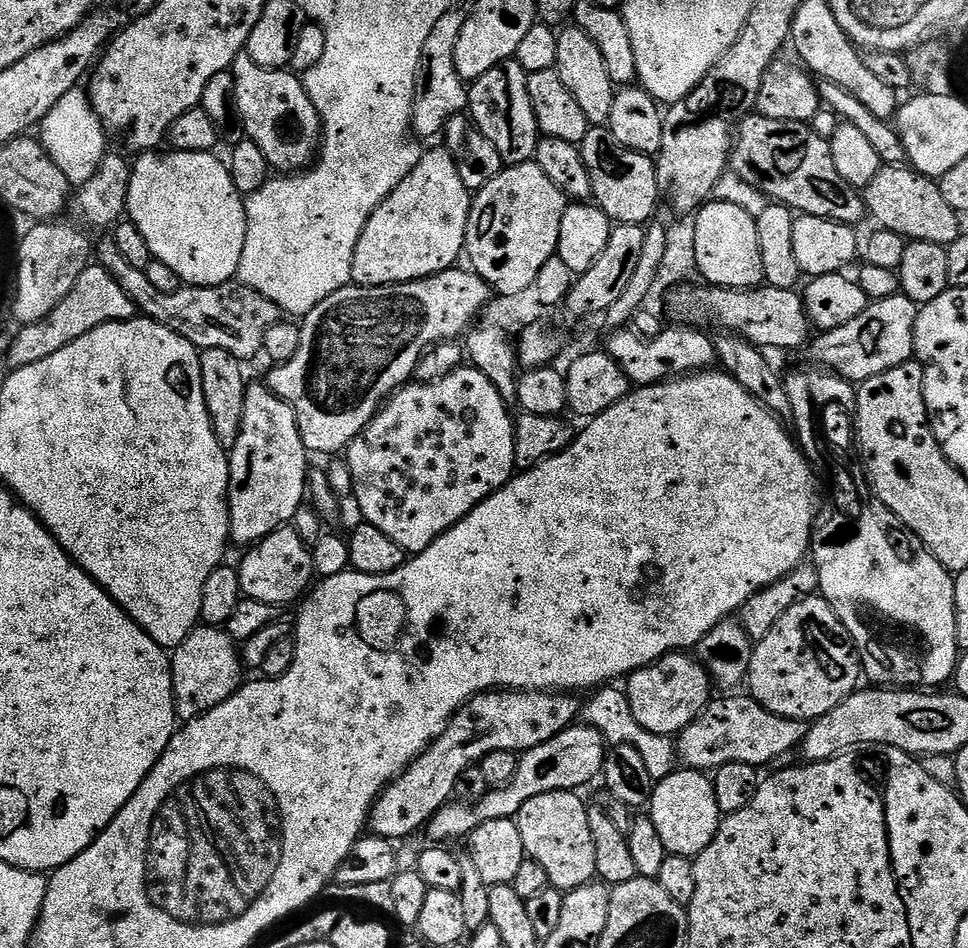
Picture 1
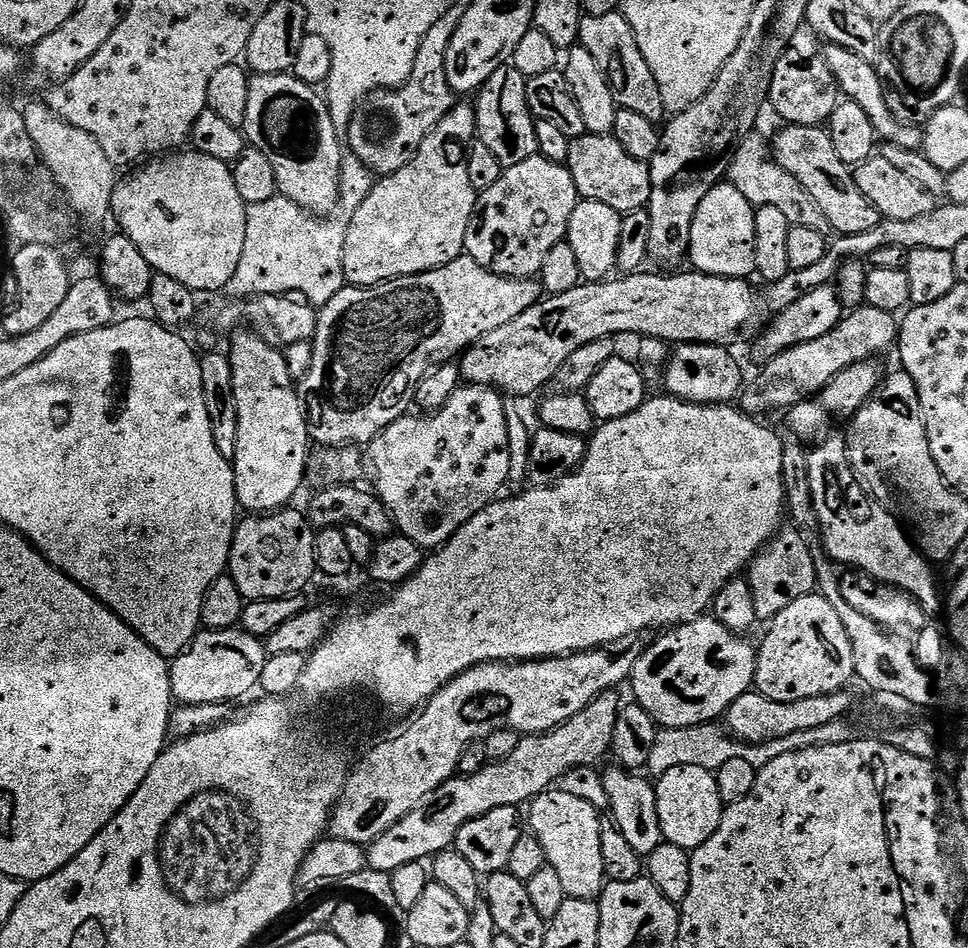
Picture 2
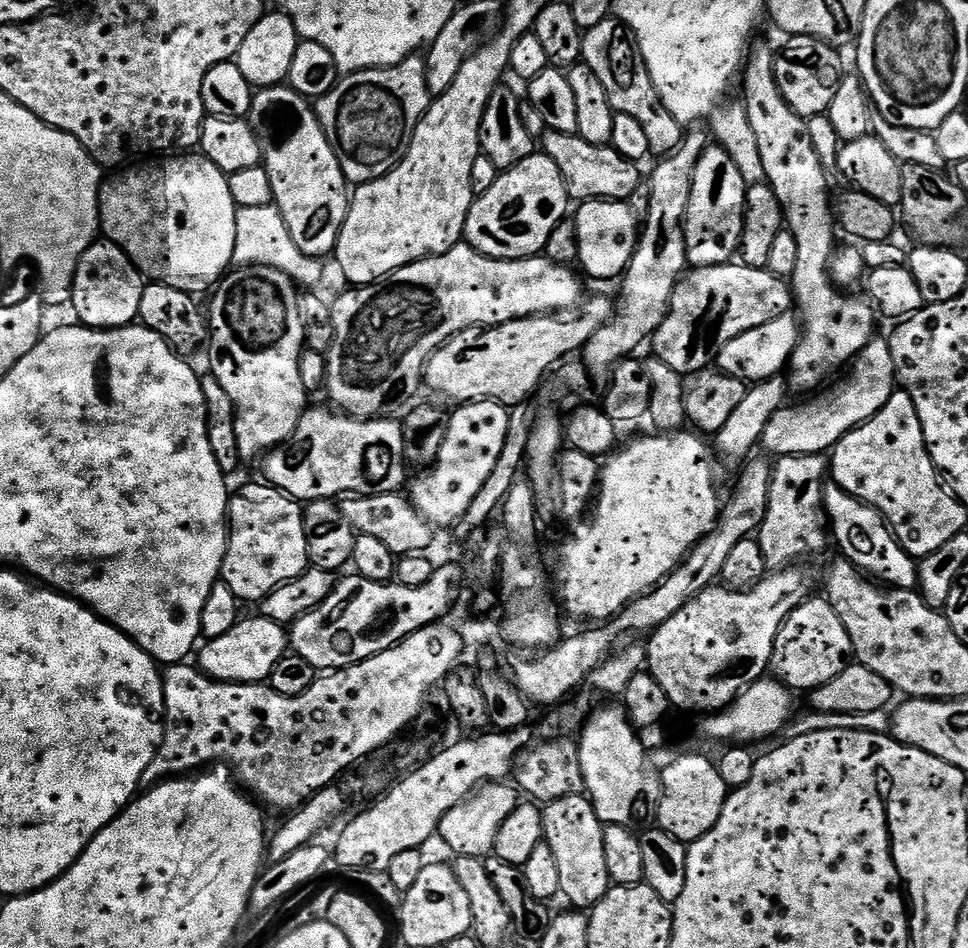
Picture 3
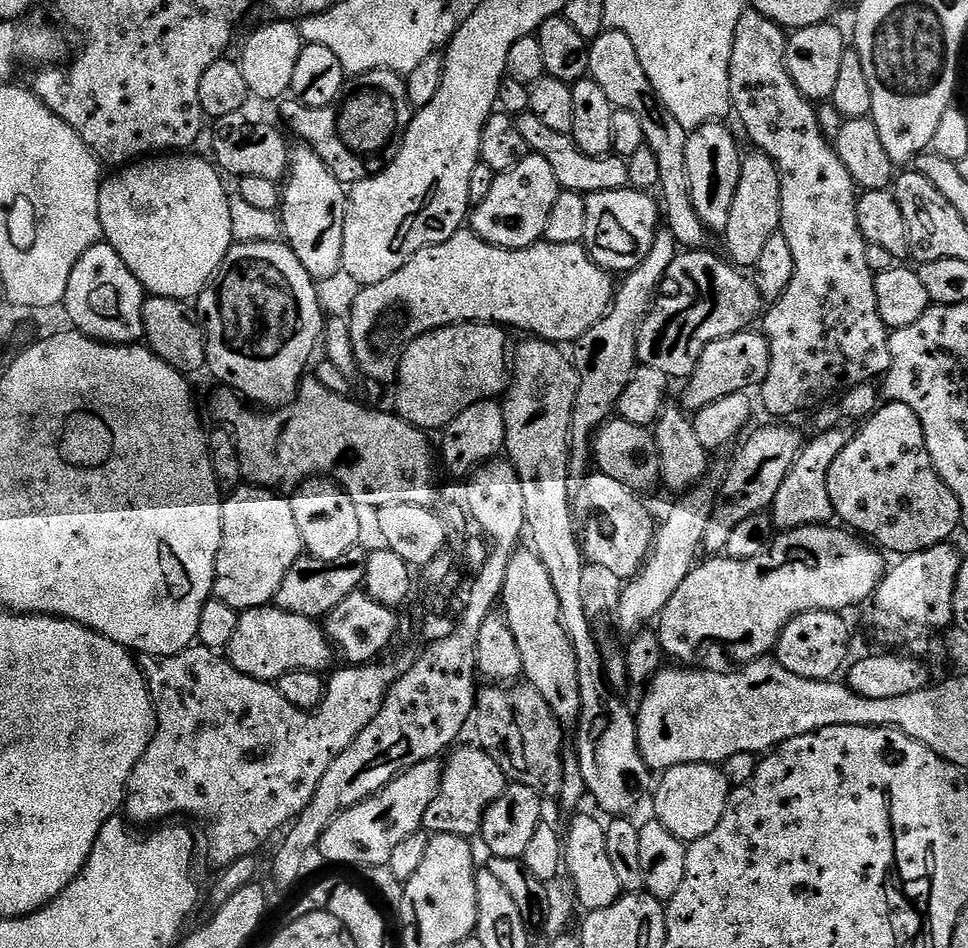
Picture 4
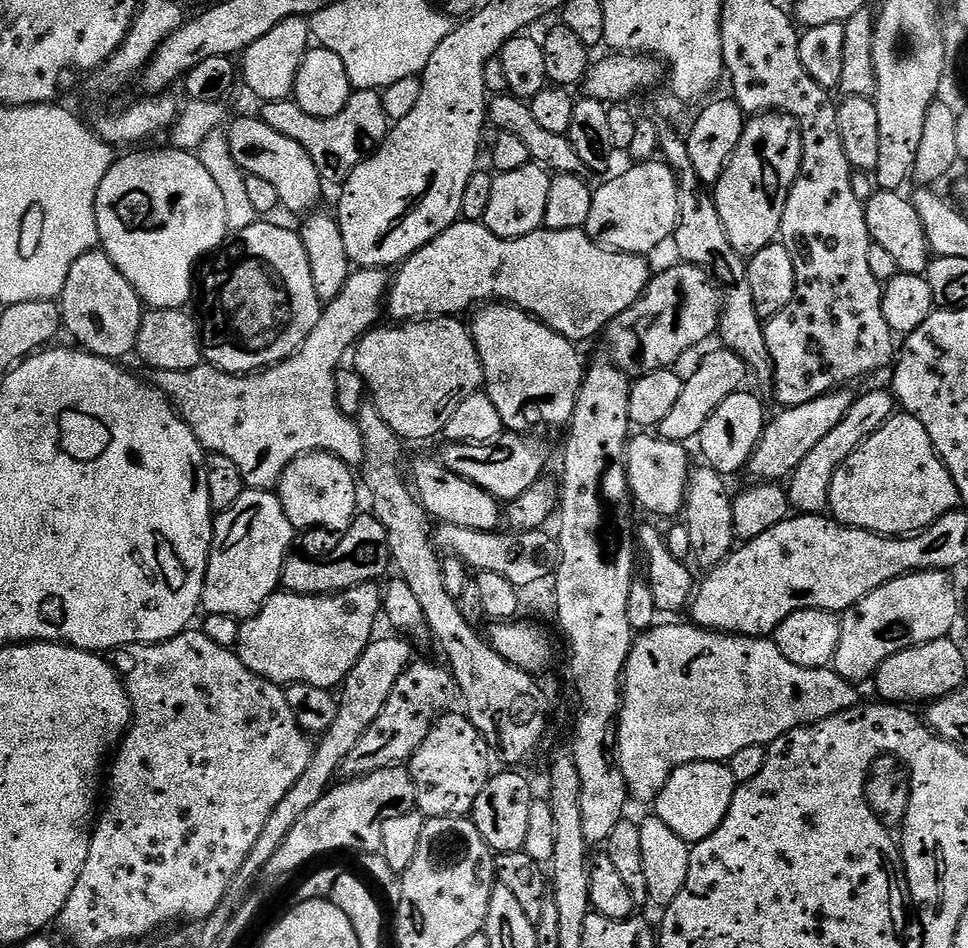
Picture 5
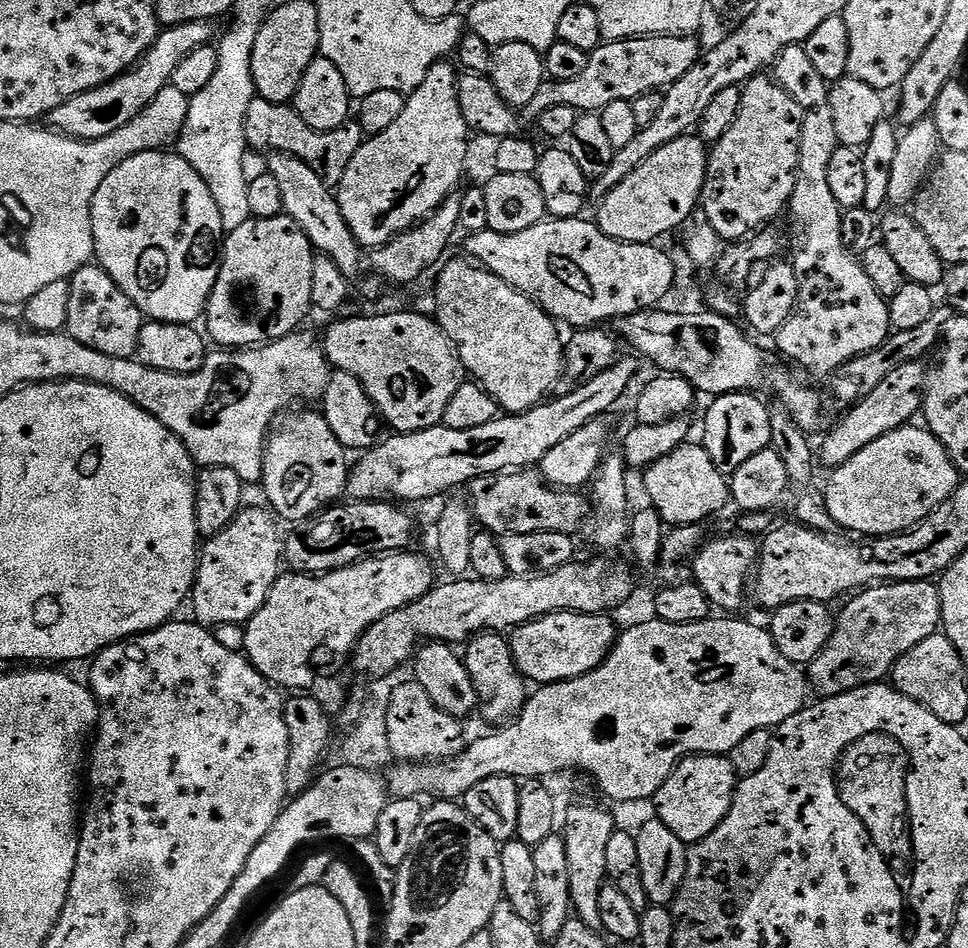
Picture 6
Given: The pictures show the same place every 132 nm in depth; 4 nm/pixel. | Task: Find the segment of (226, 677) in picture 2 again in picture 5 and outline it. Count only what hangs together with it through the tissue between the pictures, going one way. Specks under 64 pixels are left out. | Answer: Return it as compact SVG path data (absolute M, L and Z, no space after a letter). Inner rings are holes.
M375 583L363 584L362 586L354 586L345 592L337 592L331 596L303 596L302 594L294 594L287 590L278 590L266 601L261 608L256 611L256 615L249 616L247 620L240 625L240 637L234 649L241 662L250 669L254 674L258 674L262 678L272 681L273 684L287 686L289 684L309 684L310 686L318 686L319 688L327 688L329 690L339 689L353 670L355 664L362 658L363 652L372 643L376 628L376 619L379 621L382 616L382 592Z

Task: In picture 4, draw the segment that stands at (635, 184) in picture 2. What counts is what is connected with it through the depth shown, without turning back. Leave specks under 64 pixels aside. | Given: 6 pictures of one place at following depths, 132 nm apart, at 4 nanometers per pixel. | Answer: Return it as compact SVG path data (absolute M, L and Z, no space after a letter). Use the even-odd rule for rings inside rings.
M523 112L515 117L518 131L526 141L529 153L546 158L550 162L550 170L554 170L554 178L558 178L561 189L566 192L576 192L582 197L589 197L595 192L609 192L619 188L629 187L628 162L625 157L617 156L591 156L582 154L569 134L558 134L558 130L550 130L540 119L534 118L532 112Z

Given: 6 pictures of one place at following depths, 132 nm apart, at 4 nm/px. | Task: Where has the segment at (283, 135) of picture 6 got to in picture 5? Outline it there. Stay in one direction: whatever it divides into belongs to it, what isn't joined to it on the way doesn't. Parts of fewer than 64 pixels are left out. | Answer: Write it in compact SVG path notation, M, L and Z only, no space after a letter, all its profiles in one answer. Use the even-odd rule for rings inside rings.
M353 91L351 98L334 114L334 118L314 118L298 106L295 99L269 100L258 112L259 119L266 122L278 134L286 134L286 138L294 138L310 159L314 166L318 166L321 181L329 185L343 185L356 167L368 159L380 144L387 138L390 131L390 121L384 113L384 97L379 91L361 92Z

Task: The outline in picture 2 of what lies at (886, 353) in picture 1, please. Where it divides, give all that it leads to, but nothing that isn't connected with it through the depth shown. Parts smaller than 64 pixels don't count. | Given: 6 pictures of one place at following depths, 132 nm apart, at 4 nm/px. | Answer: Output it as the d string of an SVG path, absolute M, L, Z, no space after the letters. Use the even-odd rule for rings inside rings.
M861 306L849 311L840 325L830 334L814 342L802 342L793 348L787 348L782 354L763 365L756 384L749 383L742 392L743 411L749 414L764 412L767 408L789 410L804 400L819 396L834 377L855 363L871 361L879 352L895 345L898 340L898 320L891 312L869 306Z

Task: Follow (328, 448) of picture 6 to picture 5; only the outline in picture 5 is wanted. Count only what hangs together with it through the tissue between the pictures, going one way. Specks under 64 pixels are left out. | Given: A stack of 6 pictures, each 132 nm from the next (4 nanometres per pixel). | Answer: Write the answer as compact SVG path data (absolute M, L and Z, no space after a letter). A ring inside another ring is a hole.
M307 452L305 456L300 456L294 462L290 462L290 466L286 466L286 470L280 475L280 483L278 485L278 495L282 502L282 510L286 510L286 518L290 518L293 529L300 530L300 528L325 528L328 532L336 532L335 534L343 534L353 520L358 515L358 509L356 509L356 484L358 488L358 480L352 477L353 469L349 465L345 464L343 460L339 460L336 456L331 456L328 452Z

